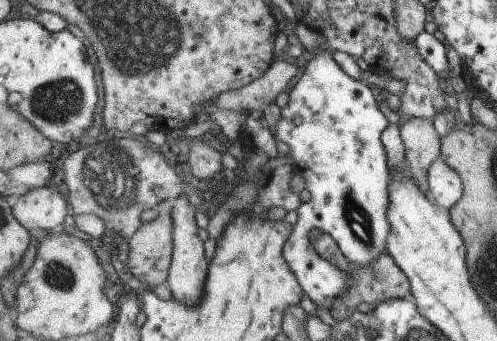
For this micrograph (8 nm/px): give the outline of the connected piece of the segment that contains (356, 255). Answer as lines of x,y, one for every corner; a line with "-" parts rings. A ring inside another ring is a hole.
319,48
319,52
315,52
314,57
311,56
298,82
289,91
288,103
280,110
280,117
275,134
279,140
283,140
291,148
289,163
297,173
298,183
310,193
310,200
303,203
297,210
298,221
294,224
295,230
283,249
284,256
294,269
299,284
302,285
309,298
329,311
333,306
333,300
343,300
337,296
343,294
345,286
321,286
321,280
325,280
325,284
327,282
345,284
349,282
349,278
345,272
339,272
339,270
329,270
331,274
321,274
323,270
309,270
309,232
319,229
329,233
340,243
343,258
347,258
351,266
373,268
375,262
383,254
389,254
387,240
390,239
392,225
390,220
391,173
387,164
388,153
385,152
382,134
391,123
391,116
385,114
378,97
373,94
373,90
367,84
349,76
335,62
333,53
329,54
327,48

